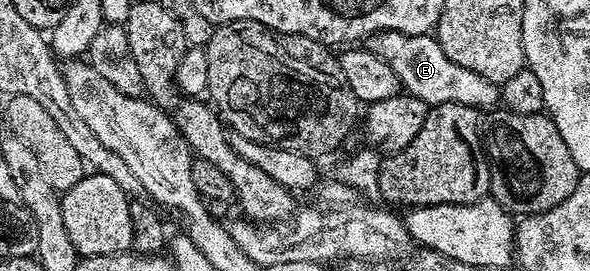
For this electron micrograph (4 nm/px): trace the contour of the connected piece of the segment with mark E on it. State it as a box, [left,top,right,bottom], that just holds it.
[367,32,498,110]

